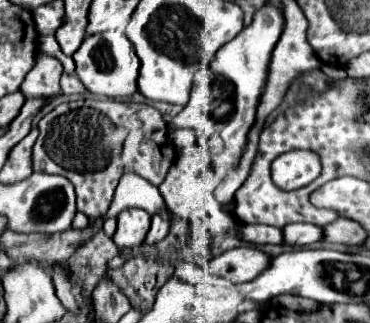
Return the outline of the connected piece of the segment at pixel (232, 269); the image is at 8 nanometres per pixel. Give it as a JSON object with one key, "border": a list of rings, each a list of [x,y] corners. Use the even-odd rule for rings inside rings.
{"border":[[[236,247],[212,259],[210,271],[214,275],[224,275],[232,283],[244,283],[254,279],[264,267],[268,267],[270,257],[258,249]]]}

